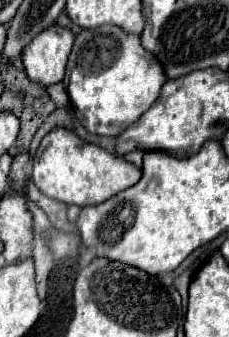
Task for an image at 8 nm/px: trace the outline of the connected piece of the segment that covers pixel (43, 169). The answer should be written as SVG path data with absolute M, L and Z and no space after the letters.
M53 128L43 142L45 150L33 158L33 184L49 198L61 200L65 204L89 206L109 200L113 194L135 186L141 180L141 168L127 162L123 156L111 154L105 148L81 140L75 132L67 128Z

